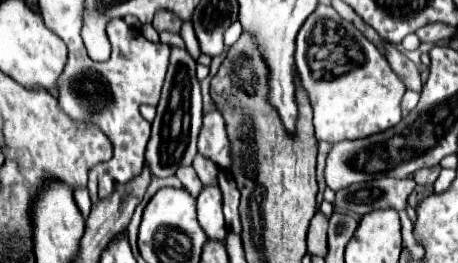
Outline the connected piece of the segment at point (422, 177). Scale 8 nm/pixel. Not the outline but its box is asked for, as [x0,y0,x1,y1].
[414,164,442,184]

